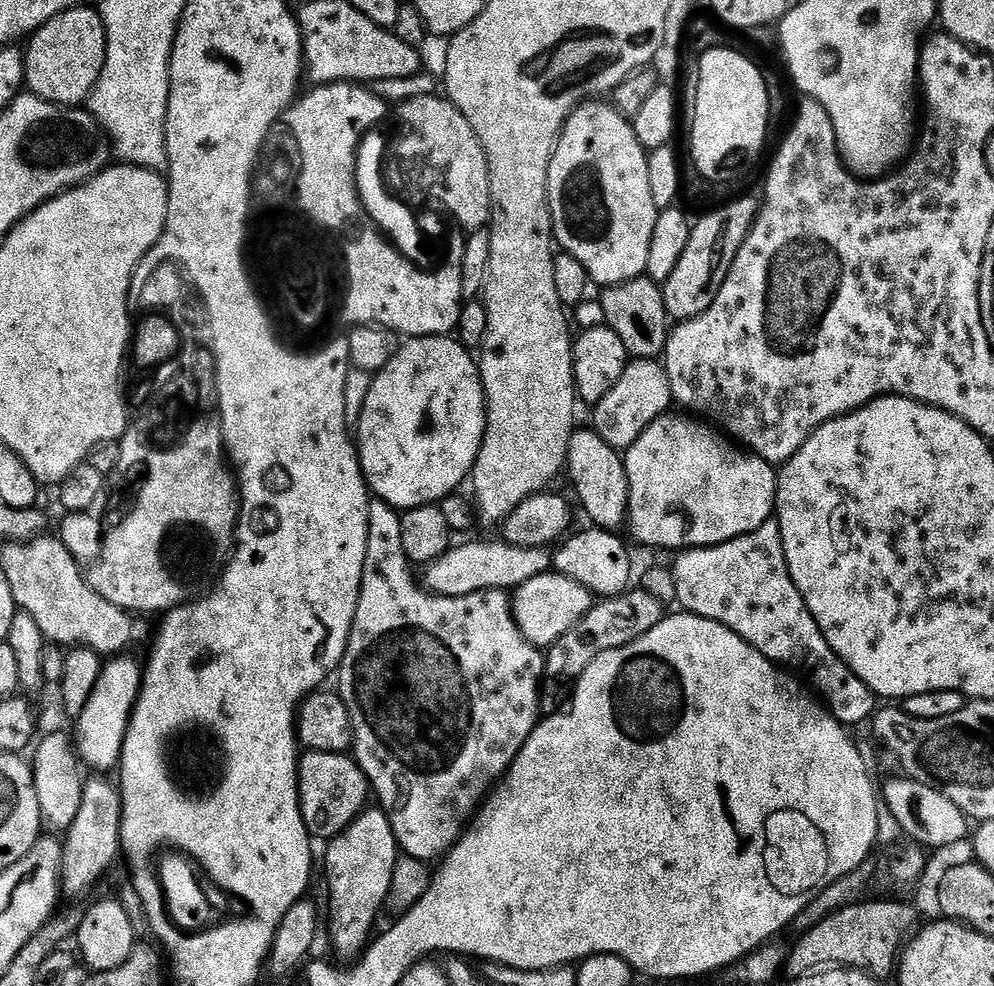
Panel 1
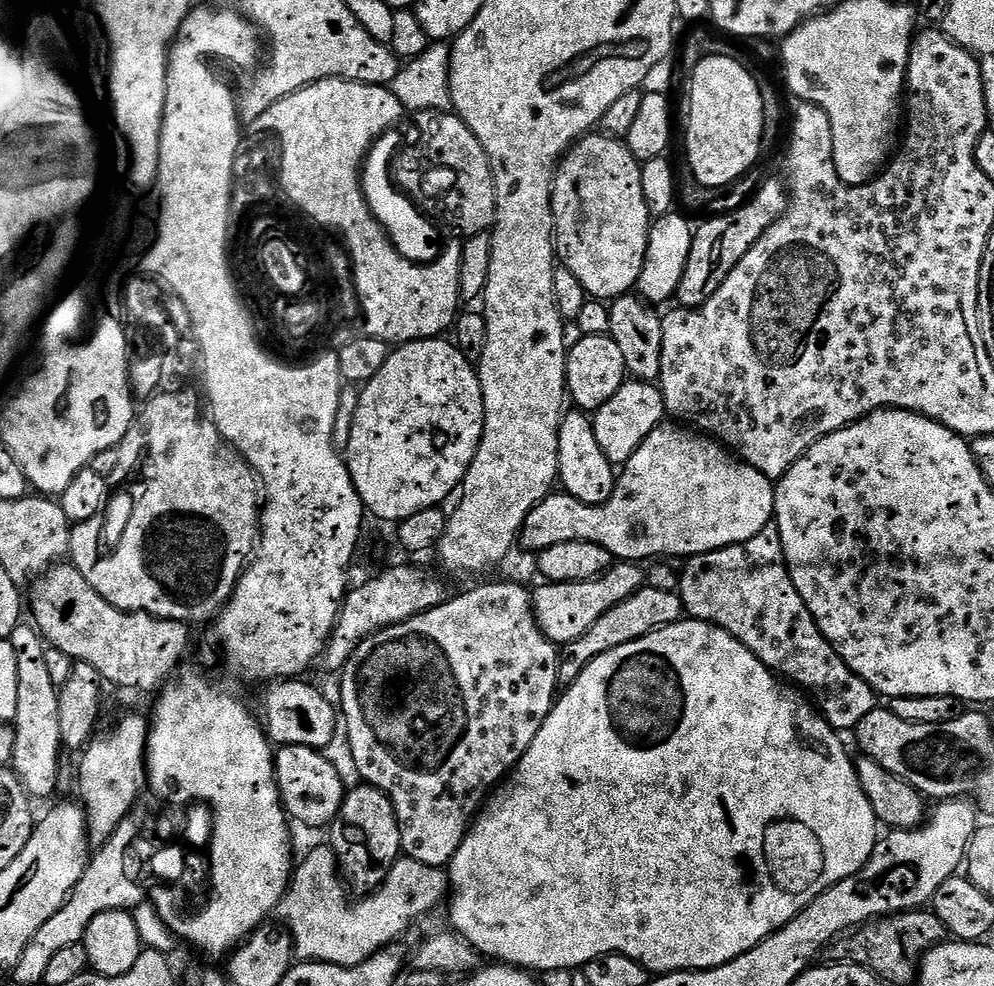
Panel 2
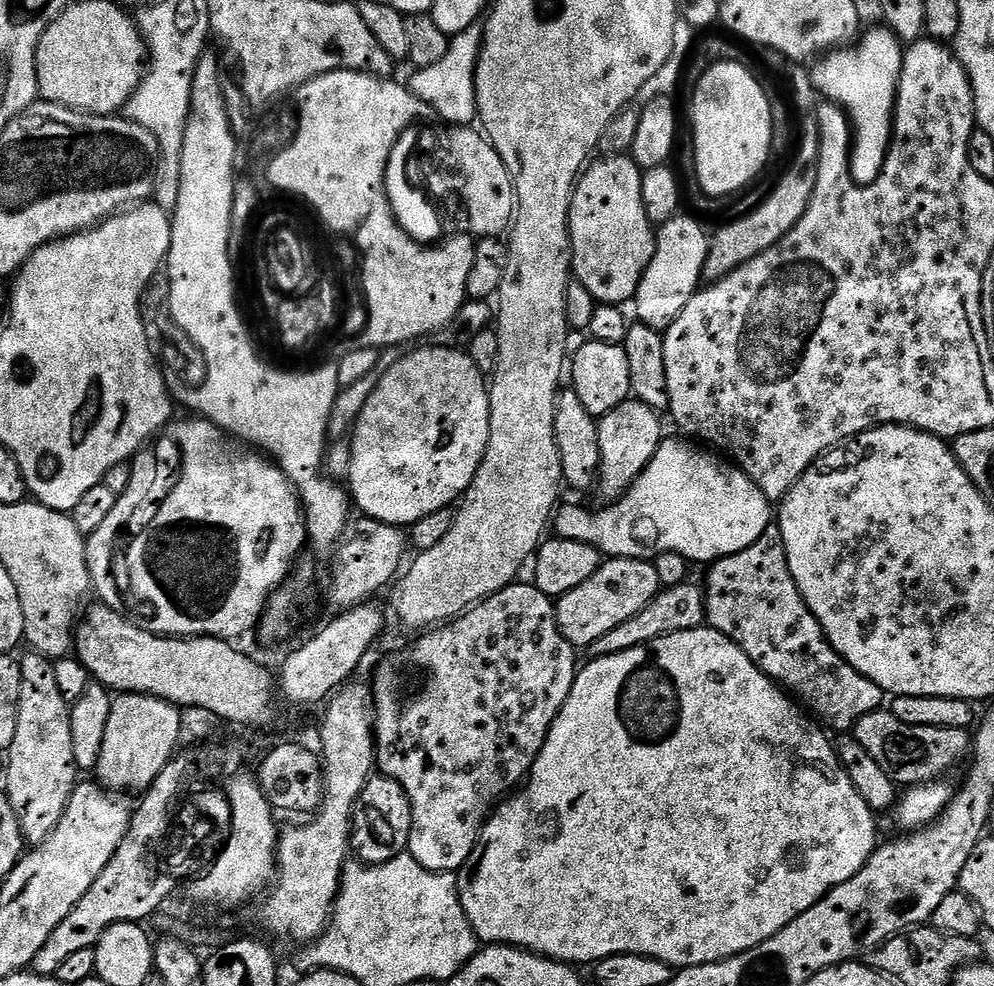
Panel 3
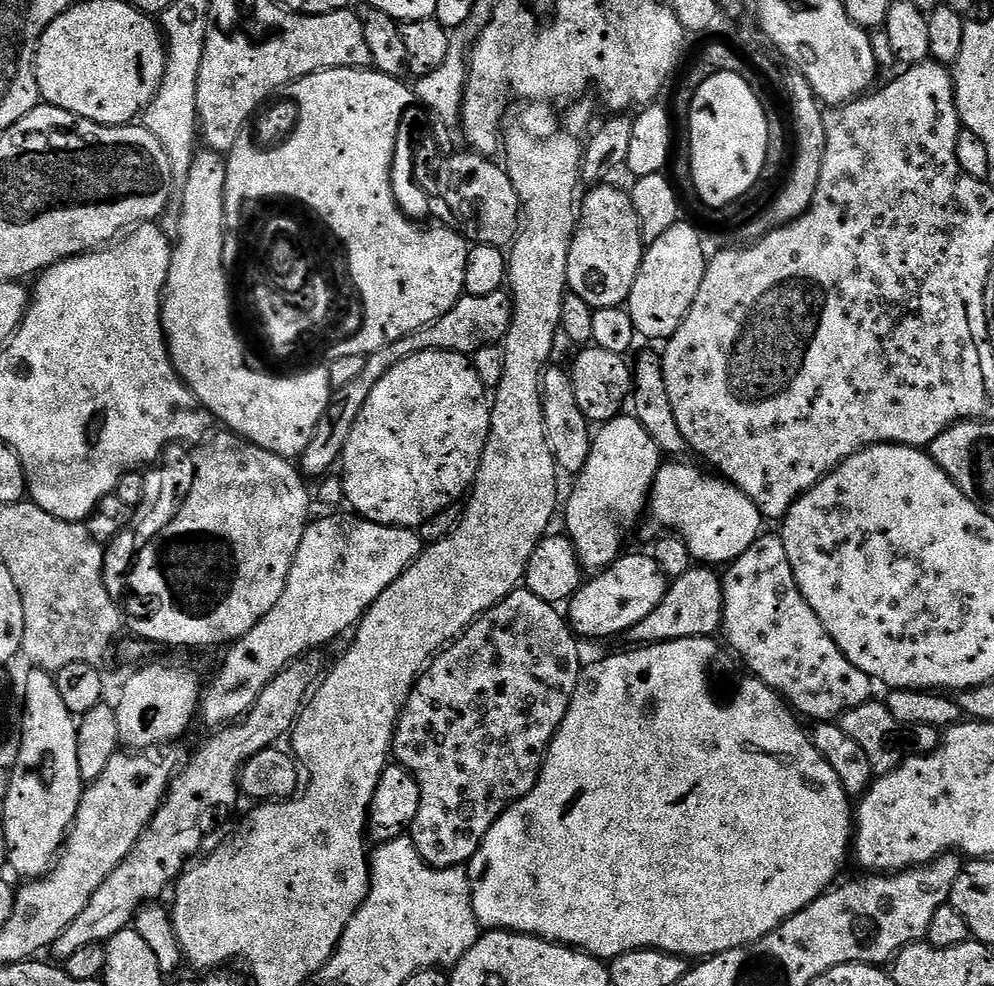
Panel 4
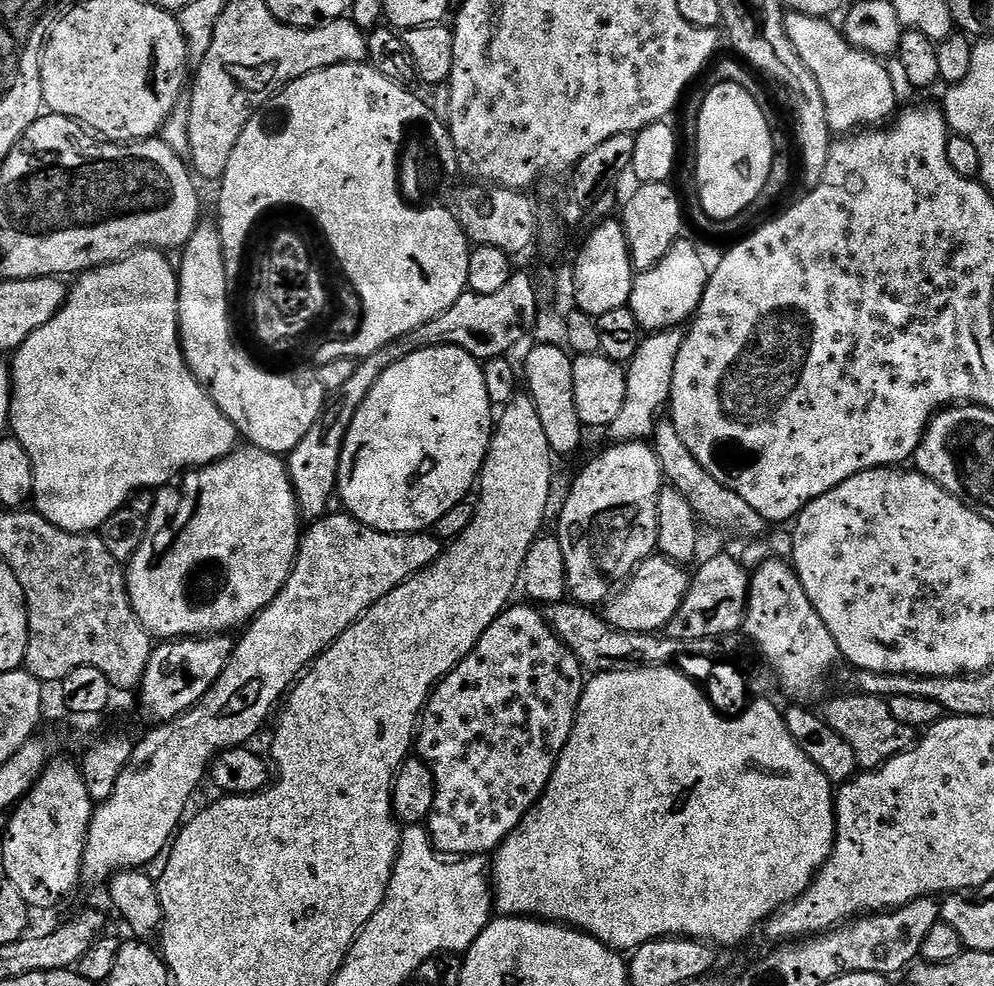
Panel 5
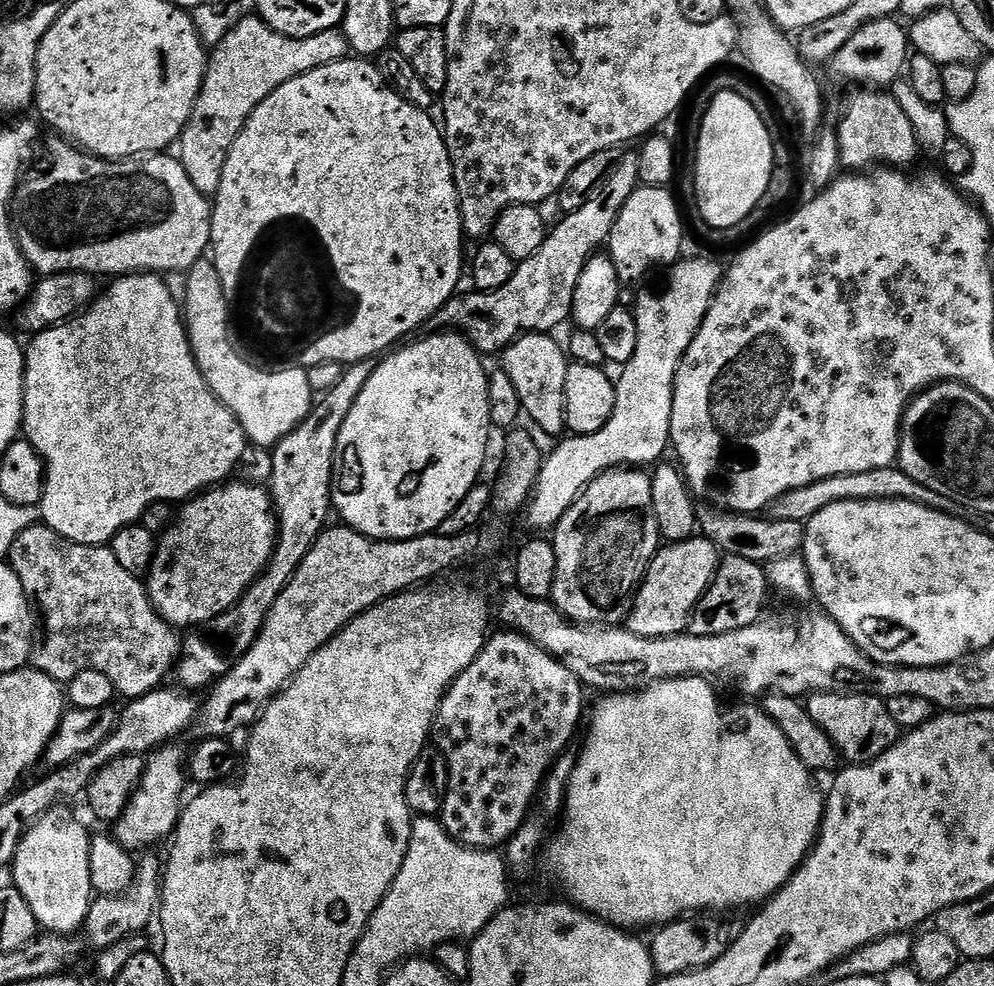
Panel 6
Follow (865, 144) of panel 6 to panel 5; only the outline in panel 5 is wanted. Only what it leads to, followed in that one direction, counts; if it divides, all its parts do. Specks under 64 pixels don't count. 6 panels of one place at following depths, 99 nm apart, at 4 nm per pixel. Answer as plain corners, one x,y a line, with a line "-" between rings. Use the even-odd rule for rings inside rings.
789,11
784,17
786,34
794,42
798,58
810,66
810,74
818,81
822,98
826,98
826,114
833,133
851,134
891,121
897,115
898,101
885,61
855,48
832,22
828,18
807,16
805,12

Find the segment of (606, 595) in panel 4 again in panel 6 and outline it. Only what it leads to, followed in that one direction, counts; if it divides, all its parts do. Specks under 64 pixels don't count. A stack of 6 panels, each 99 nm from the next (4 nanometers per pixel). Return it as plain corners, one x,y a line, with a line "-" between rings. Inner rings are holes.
700,534
693,535
690,540
677,540
661,547
652,557
648,573
638,585
626,627
634,634
646,638
676,636
685,631
693,610
704,597
704,591
716,579
721,559
720,549

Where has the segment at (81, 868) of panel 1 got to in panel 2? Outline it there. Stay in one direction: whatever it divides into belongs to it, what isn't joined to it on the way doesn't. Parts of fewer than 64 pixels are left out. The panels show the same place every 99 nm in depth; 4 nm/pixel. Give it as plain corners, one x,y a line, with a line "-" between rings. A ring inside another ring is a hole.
124,716
105,736
99,735
87,748
83,749
84,761
80,764
80,772
78,768
78,788
80,784
80,792
84,795
82,807
85,816
88,817
88,839
93,845
105,844
112,837
120,823
128,816
133,815
132,807
135,806
140,791
145,791
148,782
146,761
149,727
149,721
145,717
143,720
140,716

